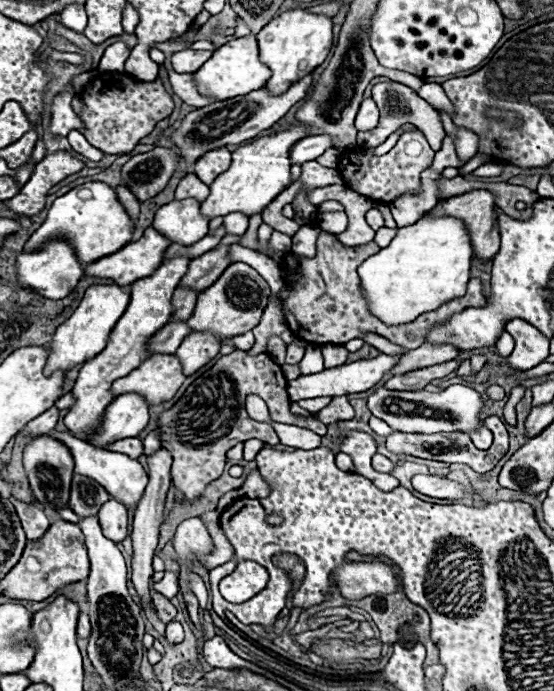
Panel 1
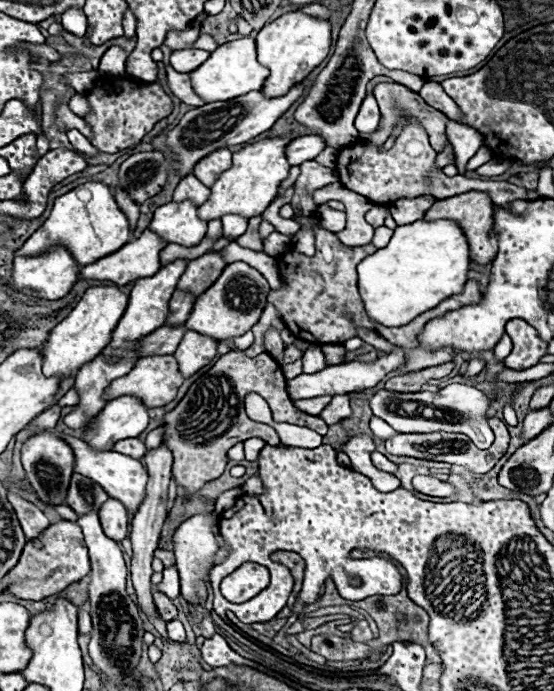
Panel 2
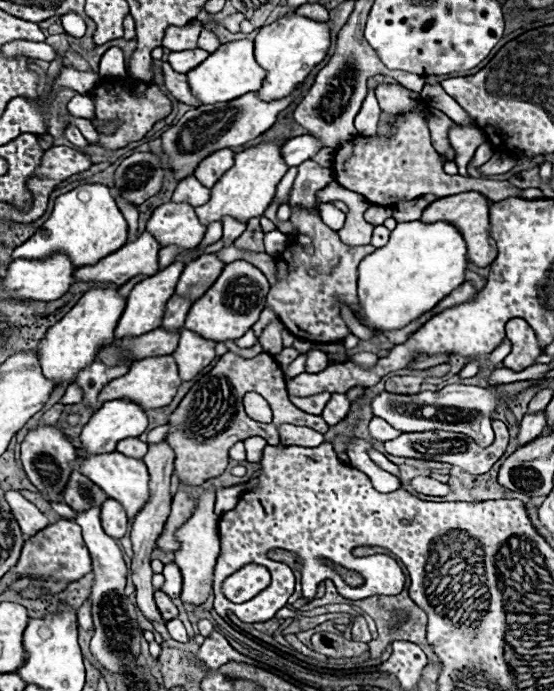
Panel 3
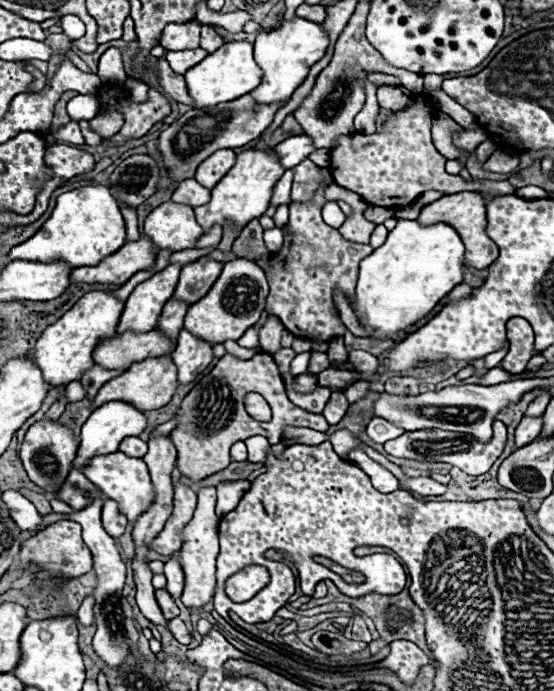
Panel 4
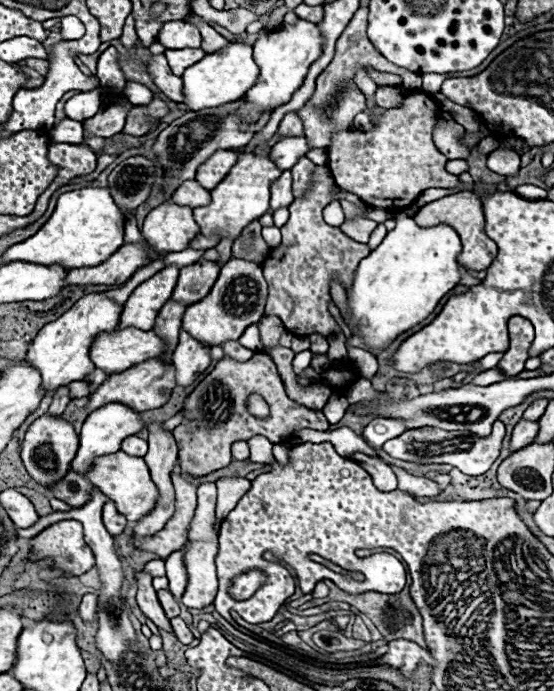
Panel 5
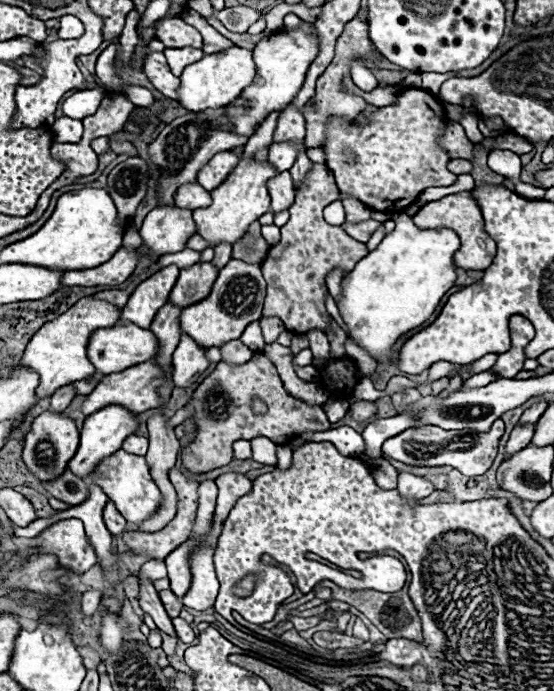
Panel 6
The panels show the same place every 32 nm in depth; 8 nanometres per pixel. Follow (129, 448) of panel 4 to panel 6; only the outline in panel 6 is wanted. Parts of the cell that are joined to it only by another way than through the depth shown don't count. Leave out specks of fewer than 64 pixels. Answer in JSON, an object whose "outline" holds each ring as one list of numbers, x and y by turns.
{"outline":[[132,434,132,436,128,436,128,438,124,440,122,450,130,452,130,454,136,454,136,456,144,456,144,454,146,454,146,450,148,450,148,438]]}

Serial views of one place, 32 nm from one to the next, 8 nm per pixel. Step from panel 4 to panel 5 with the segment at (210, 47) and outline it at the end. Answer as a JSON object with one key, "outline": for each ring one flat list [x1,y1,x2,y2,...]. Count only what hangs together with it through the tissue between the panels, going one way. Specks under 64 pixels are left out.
{"outline":[[194,12,186,18,186,22,198,26,198,30,202,32,202,50,206,50,206,54,214,54,214,50,218,50,218,48,230,44,224,36,220,36,210,24,206,24,204,20,200,20]]}

